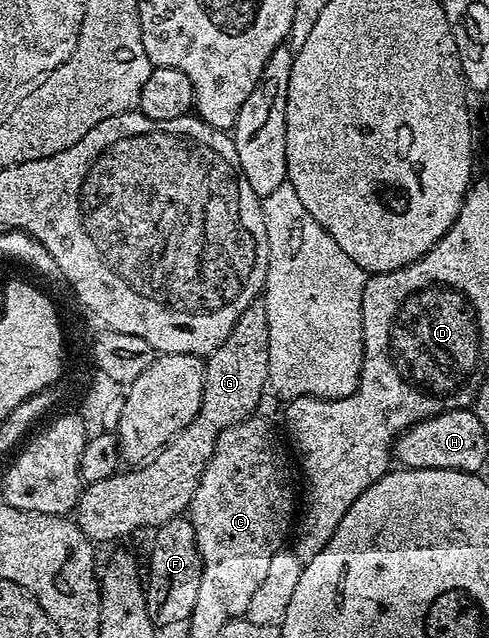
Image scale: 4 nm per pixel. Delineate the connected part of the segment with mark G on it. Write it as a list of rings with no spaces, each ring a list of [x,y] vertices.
[[[263,300],[253,301],[234,323],[234,331],[204,361],[204,390],[198,415],[165,443],[141,469],[117,471],[110,479],[84,485],[76,500],[74,520],[85,537],[93,543],[116,541],[139,529],[155,530],[167,520],[181,516],[194,499],[194,491],[206,471],[206,463],[214,455],[218,435],[239,421],[247,421],[260,405],[264,389],[269,388],[270,327]]]

